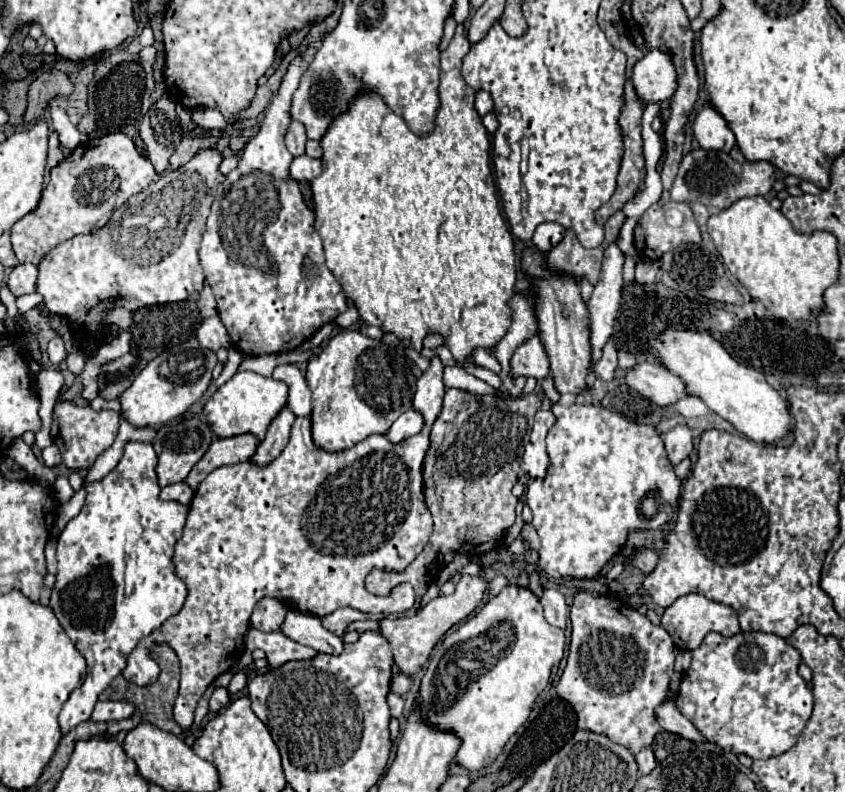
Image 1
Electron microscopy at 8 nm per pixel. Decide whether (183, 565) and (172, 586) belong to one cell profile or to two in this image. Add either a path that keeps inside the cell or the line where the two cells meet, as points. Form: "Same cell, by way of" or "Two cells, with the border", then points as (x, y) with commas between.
Two cells, with the border (162, 625), (170, 616), (180, 612), (188, 595), (186, 583), (182, 582), (178, 575), (175, 575), (173, 563), (174, 546), (182, 537), (185, 526)

